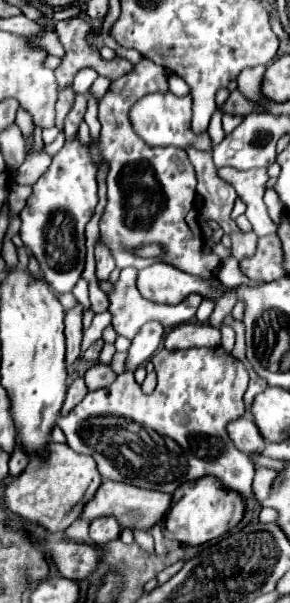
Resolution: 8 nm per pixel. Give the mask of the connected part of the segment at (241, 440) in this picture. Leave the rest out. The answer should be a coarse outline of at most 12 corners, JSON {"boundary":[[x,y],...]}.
{"boundary":[[250,417],[228,423],[226,431],[242,453],[260,453],[266,441]]}

